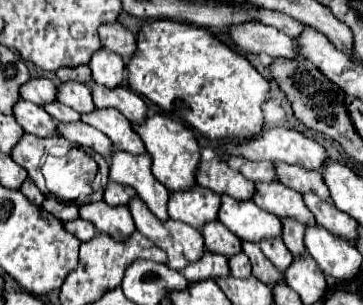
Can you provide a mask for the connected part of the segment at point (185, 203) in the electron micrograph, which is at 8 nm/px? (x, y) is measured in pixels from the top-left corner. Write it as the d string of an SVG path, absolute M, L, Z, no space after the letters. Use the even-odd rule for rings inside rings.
M196 185L190 191L170 195L168 215L170 215L170 219L182 221L196 229L202 229L206 223L218 219L220 203L222 201L216 193L212 193L206 187Z

